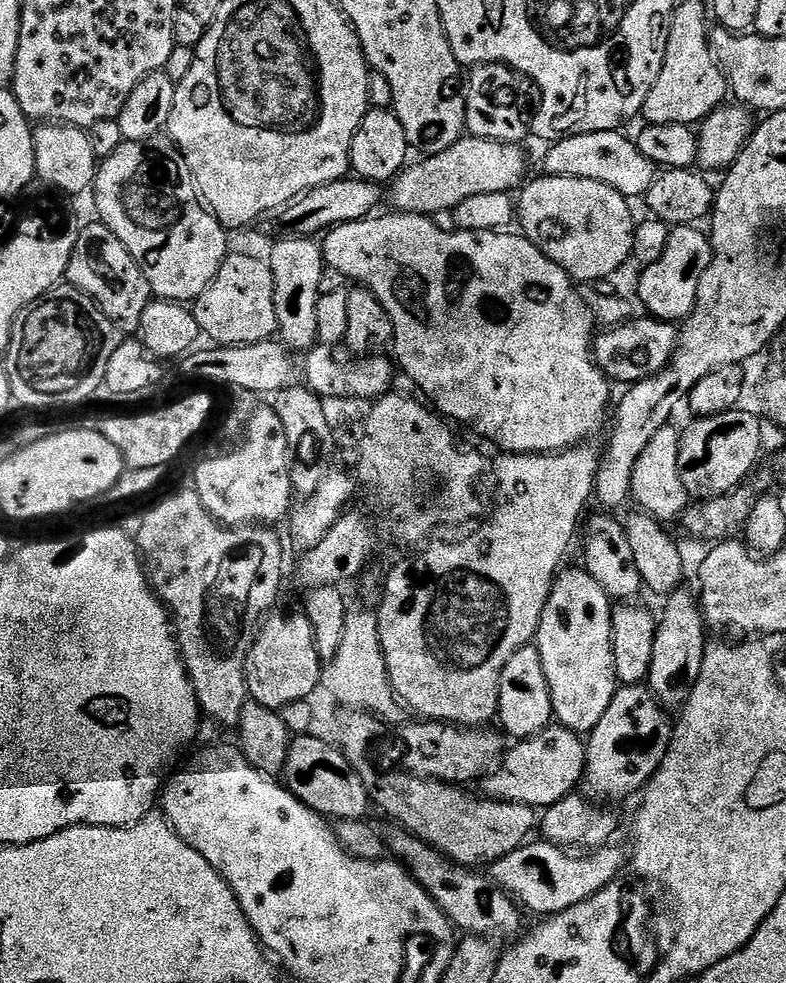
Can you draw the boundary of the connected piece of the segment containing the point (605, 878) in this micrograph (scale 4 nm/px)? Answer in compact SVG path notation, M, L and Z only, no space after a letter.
M525 843L495 861L491 865L490 876L513 900L525 909L528 907L530 911L537 912L540 918L557 916L562 910L570 910L570 906L578 906L578 902L586 902L613 883L619 877L616 875L626 868L626 852L624 856L622 849L613 846L603 846L587 854L573 854L558 844L532 843Z

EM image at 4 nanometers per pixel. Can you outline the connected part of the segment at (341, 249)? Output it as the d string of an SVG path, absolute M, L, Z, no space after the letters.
M393 211L392 216L376 215L372 214L365 219L351 220L327 229L323 237L325 240L322 240L324 262L327 267L338 270L338 274L342 274L345 281L359 282L376 295L377 302L386 310L394 329L394 349L396 348L397 356L395 359L398 361L399 371L414 378L419 391L423 394L425 392L432 399L431 407L449 421L461 420L464 424L472 424L473 430L478 435L485 436L492 444L497 444L501 448L499 451L504 454L562 452L565 448L575 448L577 444L592 438L588 436L594 435L599 430L604 415L607 412L609 415L610 412L610 404L608 408L610 381L592 358L594 317L584 305L581 289L577 287L572 277L566 274L566 270L562 270L562 266L546 258L546 254L542 254L542 250L538 250L538 246L524 239L523 235L511 236L511 231L508 230L447 232L440 230L431 218L419 216L417 212Z

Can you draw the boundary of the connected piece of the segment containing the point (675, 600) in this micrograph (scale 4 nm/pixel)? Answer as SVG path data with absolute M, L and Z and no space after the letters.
M677 590L663 601L664 617L659 617L654 638L654 658L650 662L647 687L666 710L679 710L690 698L694 682L698 682L698 670L702 670L702 658L706 647L706 625L700 601L685 590Z

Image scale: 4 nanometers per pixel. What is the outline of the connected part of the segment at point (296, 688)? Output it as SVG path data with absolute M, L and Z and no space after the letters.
M269 615L256 633L256 640L246 658L246 682L253 701L262 707L279 710L290 702L309 699L313 695L311 692L321 687L322 661L307 616L276 615Z

